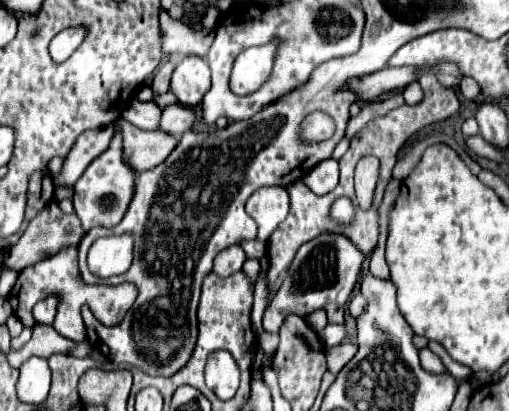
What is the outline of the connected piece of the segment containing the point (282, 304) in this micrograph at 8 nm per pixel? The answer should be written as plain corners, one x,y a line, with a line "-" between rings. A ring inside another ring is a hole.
323,233
323,235
315,237
313,241
305,243
297,251
275,297
271,299
269,307
265,309
263,329
269,333
277,333
287,315
295,313
295,315
305,317
307,311
303,307
307,307
309,313
323,307
327,311
329,323
343,323
347,299
351,297
355,283
359,281
363,259
365,259
365,255
343,235

